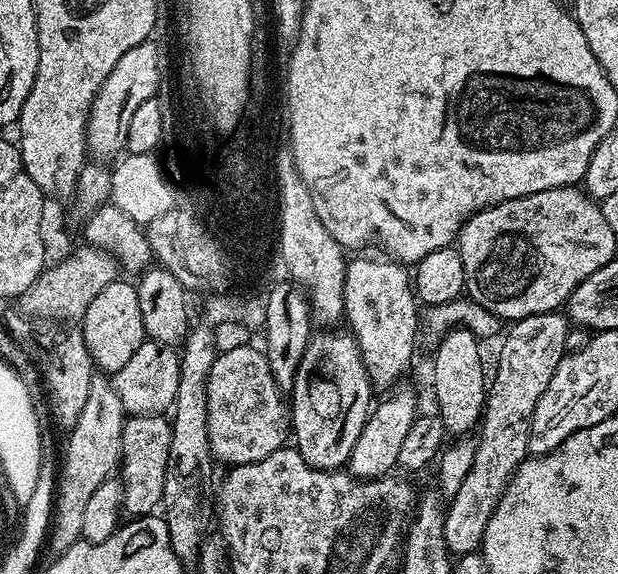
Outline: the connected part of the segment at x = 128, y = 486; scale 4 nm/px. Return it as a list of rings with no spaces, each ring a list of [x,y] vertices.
[[[134,414],[125,421],[118,474],[124,483],[123,513],[129,519],[153,513],[163,503],[171,439],[172,424],[164,414]]]

